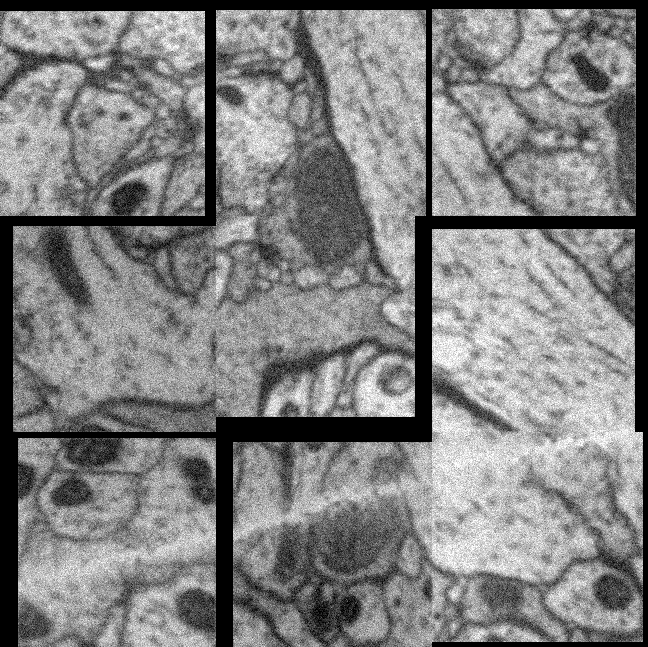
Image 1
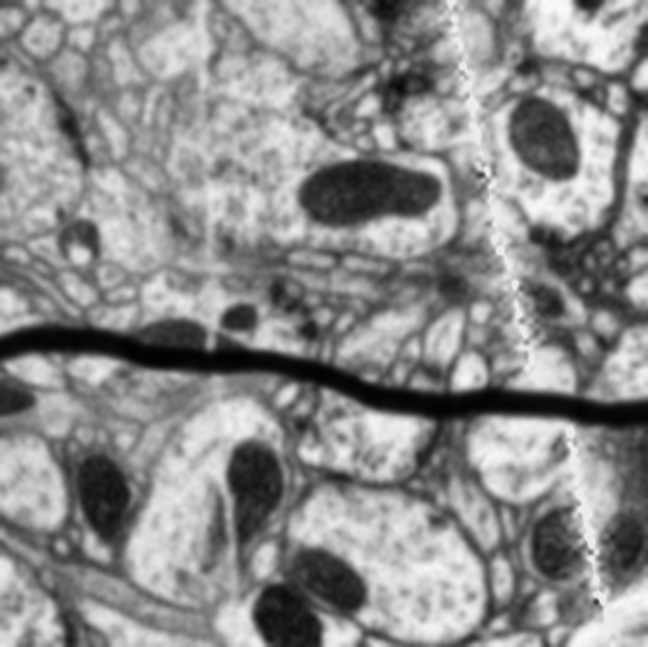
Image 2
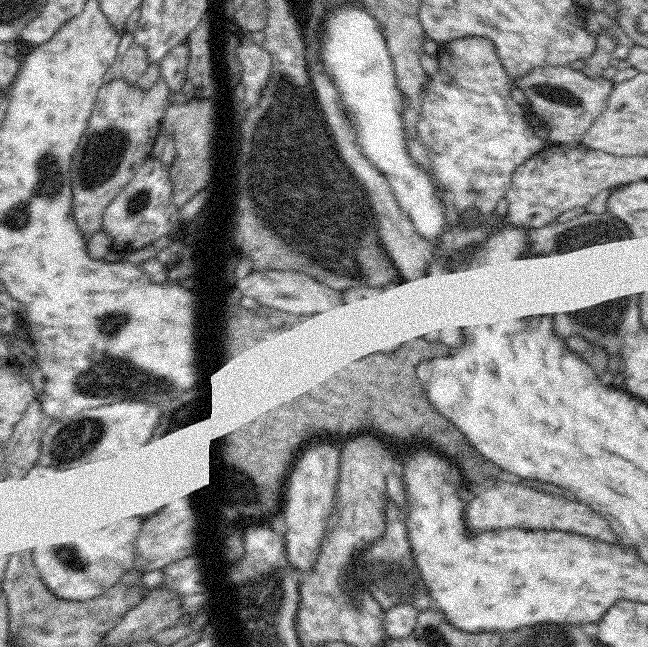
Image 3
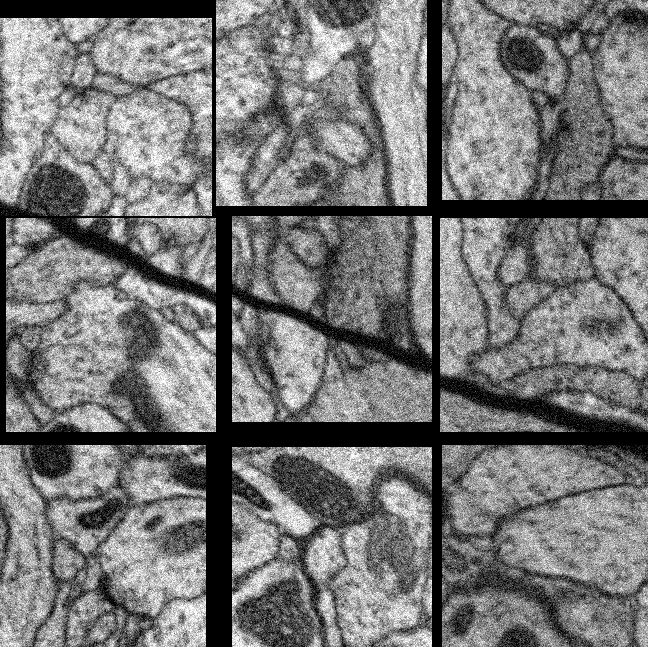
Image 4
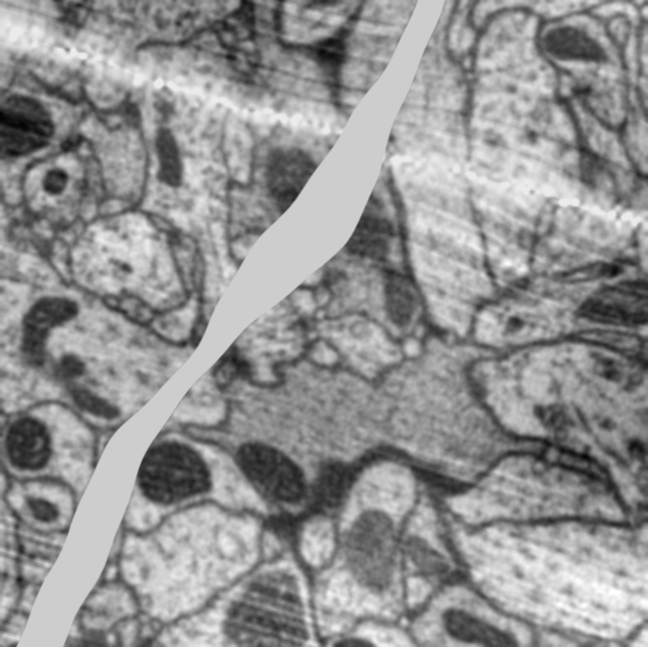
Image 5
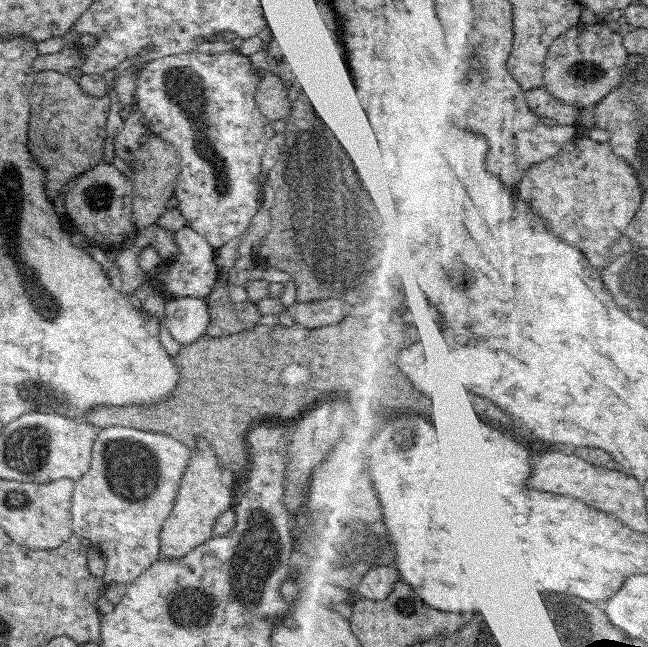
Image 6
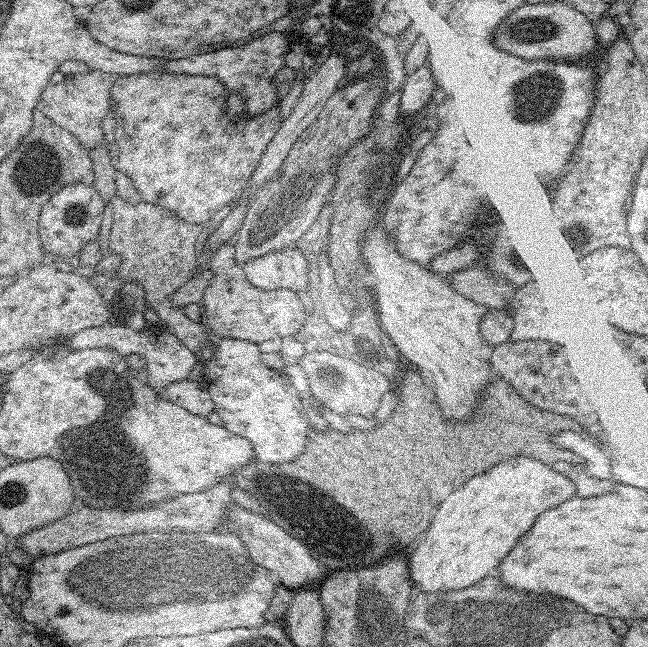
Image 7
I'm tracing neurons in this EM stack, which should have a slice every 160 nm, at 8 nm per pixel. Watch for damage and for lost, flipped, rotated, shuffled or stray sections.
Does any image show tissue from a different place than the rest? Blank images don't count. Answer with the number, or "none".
2

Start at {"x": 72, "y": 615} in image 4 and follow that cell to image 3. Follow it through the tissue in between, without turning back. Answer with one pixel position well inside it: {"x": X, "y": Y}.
{"x": 152, "y": 617}

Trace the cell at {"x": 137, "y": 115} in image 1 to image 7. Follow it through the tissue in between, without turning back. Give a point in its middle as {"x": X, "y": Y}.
{"x": 49, "y": 157}

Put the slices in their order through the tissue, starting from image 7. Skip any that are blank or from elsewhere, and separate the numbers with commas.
7, 4, 5, 3, 6, 1

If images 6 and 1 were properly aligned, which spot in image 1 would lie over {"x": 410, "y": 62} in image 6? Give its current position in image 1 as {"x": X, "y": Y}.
{"x": 393, "y": 88}

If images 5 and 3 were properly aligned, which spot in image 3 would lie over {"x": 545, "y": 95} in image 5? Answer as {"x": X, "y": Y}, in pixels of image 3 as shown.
{"x": 503, "y": 113}

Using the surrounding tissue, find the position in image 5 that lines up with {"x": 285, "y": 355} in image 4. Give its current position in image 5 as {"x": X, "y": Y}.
{"x": 251, "y": 369}

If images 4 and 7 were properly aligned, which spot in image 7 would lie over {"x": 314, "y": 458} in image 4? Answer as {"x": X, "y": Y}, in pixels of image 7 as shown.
{"x": 297, "y": 472}

